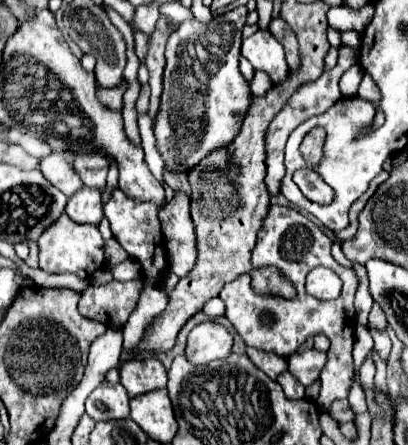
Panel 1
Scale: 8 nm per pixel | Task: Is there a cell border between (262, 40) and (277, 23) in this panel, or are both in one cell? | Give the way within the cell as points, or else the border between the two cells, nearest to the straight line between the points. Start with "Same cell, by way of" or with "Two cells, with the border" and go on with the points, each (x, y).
Two cells, with the border (269, 29), (272, 36), (284, 46), (286, 62), (288, 62), (290, 69)

